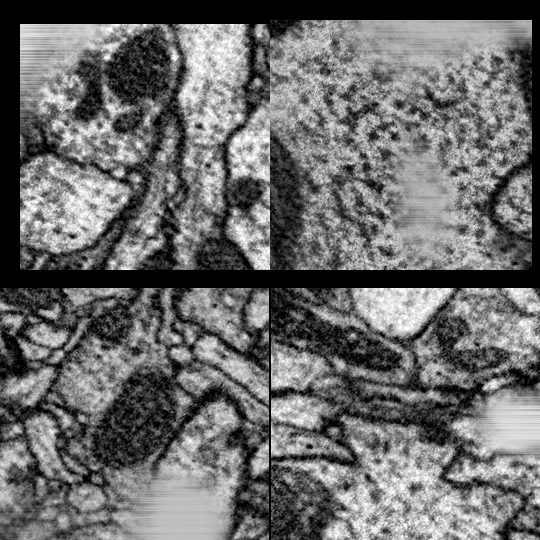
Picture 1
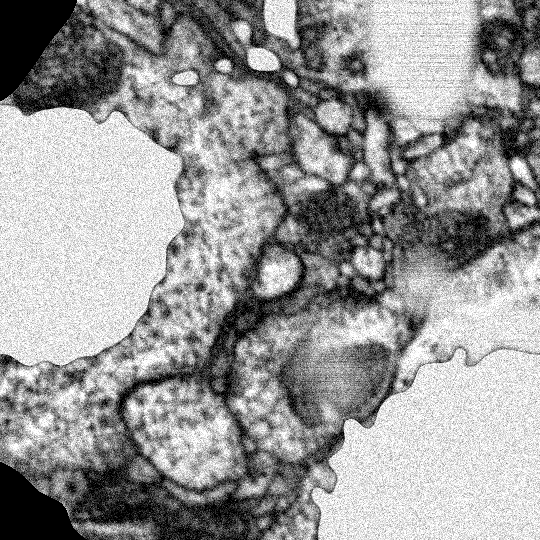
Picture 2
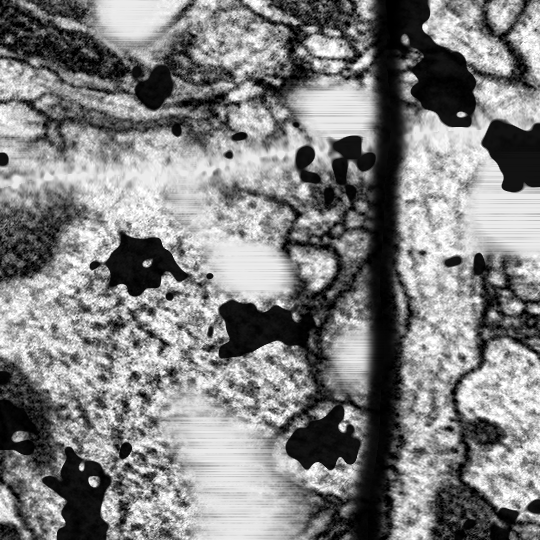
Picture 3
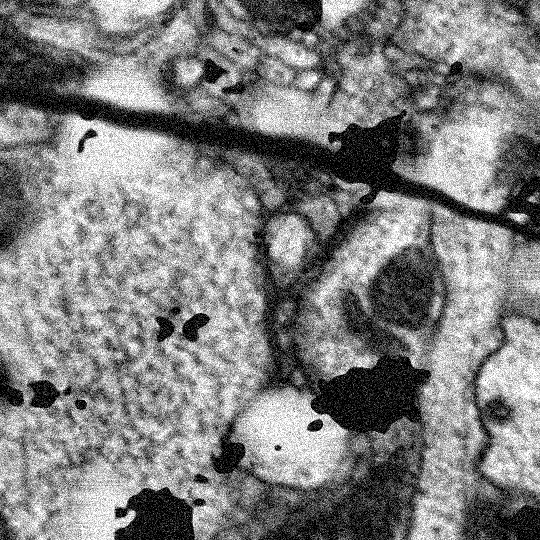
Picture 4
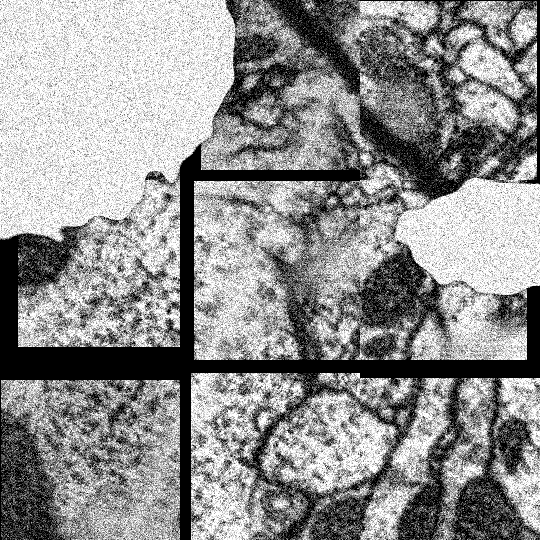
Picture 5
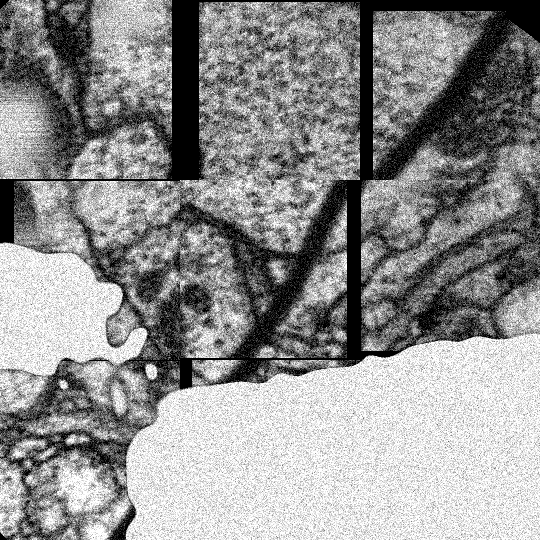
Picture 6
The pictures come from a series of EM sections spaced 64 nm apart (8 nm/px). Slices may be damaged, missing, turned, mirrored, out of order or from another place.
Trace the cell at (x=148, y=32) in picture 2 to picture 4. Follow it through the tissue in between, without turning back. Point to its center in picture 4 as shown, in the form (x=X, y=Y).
(x=26, y=120)

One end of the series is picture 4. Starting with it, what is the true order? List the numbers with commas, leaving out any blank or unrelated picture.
4, 2, 3, 1, 5, 6

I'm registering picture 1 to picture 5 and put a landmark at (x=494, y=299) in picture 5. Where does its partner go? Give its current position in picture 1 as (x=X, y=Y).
(x=236, y=83)

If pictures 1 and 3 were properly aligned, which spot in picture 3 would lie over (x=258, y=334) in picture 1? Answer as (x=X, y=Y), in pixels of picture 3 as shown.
(x=494, y=46)

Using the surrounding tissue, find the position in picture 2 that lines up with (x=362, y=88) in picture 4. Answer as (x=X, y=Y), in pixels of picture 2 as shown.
(x=464, y=162)

